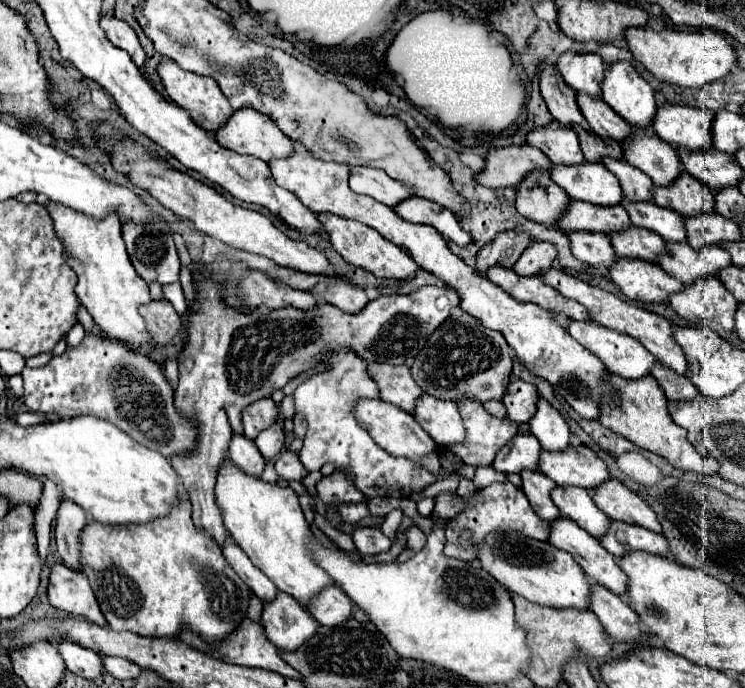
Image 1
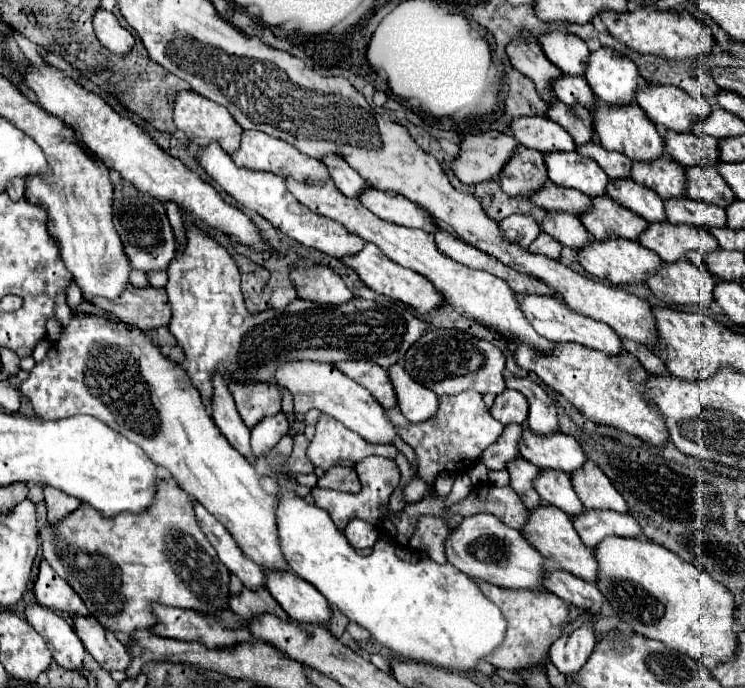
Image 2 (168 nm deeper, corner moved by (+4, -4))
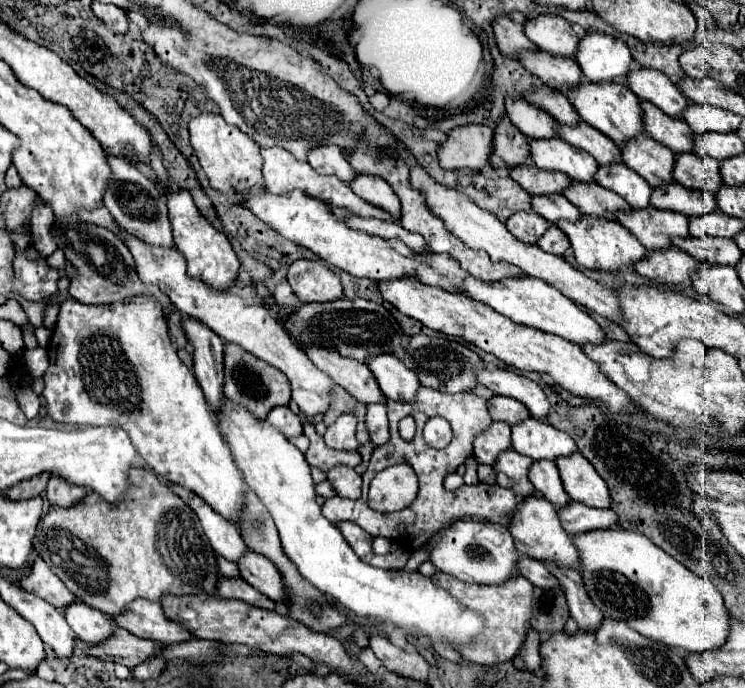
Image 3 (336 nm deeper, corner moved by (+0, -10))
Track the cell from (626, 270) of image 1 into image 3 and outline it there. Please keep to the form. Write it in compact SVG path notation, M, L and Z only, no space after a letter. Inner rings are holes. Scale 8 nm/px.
M581 217L577 223L559 223L559 229L569 237L575 259L585 269L597 269L605 273L619 273L625 267L633 267L647 257L647 249L621 227L621 223L601 223L601 219Z

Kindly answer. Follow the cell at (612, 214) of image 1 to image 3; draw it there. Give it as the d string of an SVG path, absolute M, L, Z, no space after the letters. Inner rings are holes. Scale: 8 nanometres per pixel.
M517 167L511 175L513 181L517 181L529 195L559 195L567 187L571 187L571 181L565 179L565 175L553 175L551 171L539 171L539 167Z

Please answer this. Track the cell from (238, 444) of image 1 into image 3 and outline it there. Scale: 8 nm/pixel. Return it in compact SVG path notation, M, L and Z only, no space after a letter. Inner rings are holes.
M195 319L183 321L183 329L187 333L187 339L195 347L195 355L193 355L195 377L205 393L207 403L211 403L213 413L217 415L225 399L223 397L225 343L219 335L215 335L209 327L205 327L201 321L195 321Z

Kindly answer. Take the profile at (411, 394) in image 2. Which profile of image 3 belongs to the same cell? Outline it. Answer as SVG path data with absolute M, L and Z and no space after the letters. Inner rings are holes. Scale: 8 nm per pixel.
M377 355L377 359L369 359L367 367L377 377L377 383L387 399L415 403L419 391L417 375L407 369L395 355Z

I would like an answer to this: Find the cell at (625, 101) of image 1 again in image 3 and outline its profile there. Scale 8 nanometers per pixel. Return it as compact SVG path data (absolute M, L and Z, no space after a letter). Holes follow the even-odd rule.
M601 33L581 37L577 65L589 83L623 83L631 71L633 57L621 39Z

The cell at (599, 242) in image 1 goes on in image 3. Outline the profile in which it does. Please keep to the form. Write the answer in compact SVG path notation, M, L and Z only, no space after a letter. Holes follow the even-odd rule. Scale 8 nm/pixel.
M563 195L561 199L541 199L541 197L531 199L533 199L533 211L545 217L551 225L557 225L559 221L575 223L581 219L581 211L577 211L577 207L573 207Z

